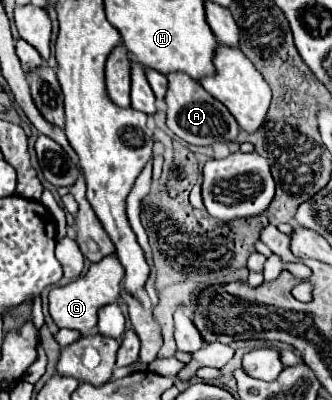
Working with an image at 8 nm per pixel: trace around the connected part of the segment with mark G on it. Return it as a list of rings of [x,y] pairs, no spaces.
[[[115,255],[105,257],[103,261],[91,265],[85,277],[79,277],[65,287],[53,287],[49,291],[49,315],[55,321],[59,329],[73,329],[81,335],[89,335],[95,331],[97,325],[97,311],[109,303],[115,303],[121,293],[121,281],[123,281],[125,269],[119,263]]]

